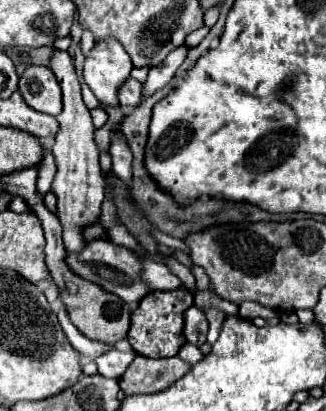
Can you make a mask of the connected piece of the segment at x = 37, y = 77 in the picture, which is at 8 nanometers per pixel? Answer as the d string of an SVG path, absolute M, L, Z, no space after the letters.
M29 66L19 78L23 100L37 112L57 116L61 112L61 88L47 66Z

